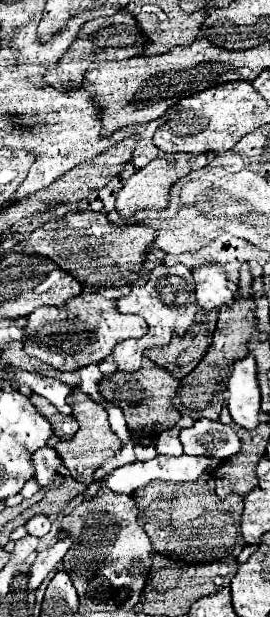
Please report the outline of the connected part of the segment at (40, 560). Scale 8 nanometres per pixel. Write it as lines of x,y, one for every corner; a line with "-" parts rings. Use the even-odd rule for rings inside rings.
65,537
65,539
59,539
53,547
37,553
37,557
35,557
33,565
31,565
31,571
29,571
29,591
35,591
43,583
43,579
51,571
57,569
57,565
61,563
63,555
69,549
69,545
71,545
71,539

